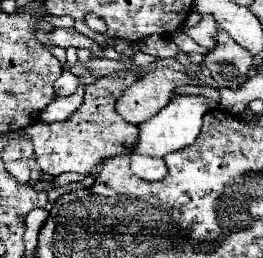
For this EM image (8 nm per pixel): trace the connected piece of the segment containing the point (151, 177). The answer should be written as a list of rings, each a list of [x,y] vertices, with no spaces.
[[[131,155],[131,171],[147,181],[161,181],[167,175],[167,165],[159,157]]]

